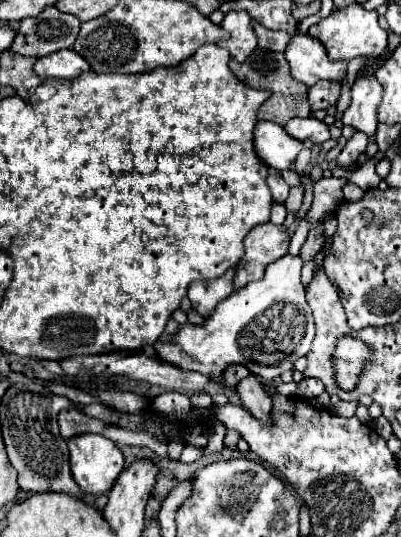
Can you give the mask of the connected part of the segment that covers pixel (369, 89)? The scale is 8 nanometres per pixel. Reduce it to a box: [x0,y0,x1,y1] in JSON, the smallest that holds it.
[342,76,382,142]

